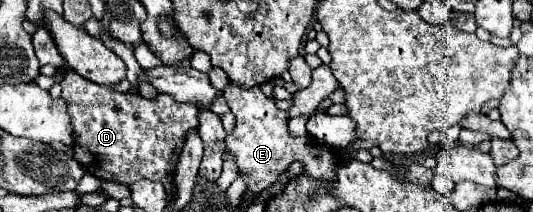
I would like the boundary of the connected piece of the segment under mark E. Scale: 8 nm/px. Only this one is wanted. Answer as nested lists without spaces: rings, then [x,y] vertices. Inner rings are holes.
[[[227,83],[223,97],[235,115],[235,129],[227,137],[227,149],[233,153],[241,173],[247,173],[247,193],[259,195],[269,185],[273,185],[279,175],[289,167],[291,161],[303,161],[305,173],[315,179],[333,179],[333,169],[339,163],[335,149],[321,145],[319,141],[305,137],[291,137],[287,131],[287,111],[279,111],[273,99],[265,97],[259,87],[241,89],[241,85]]]

